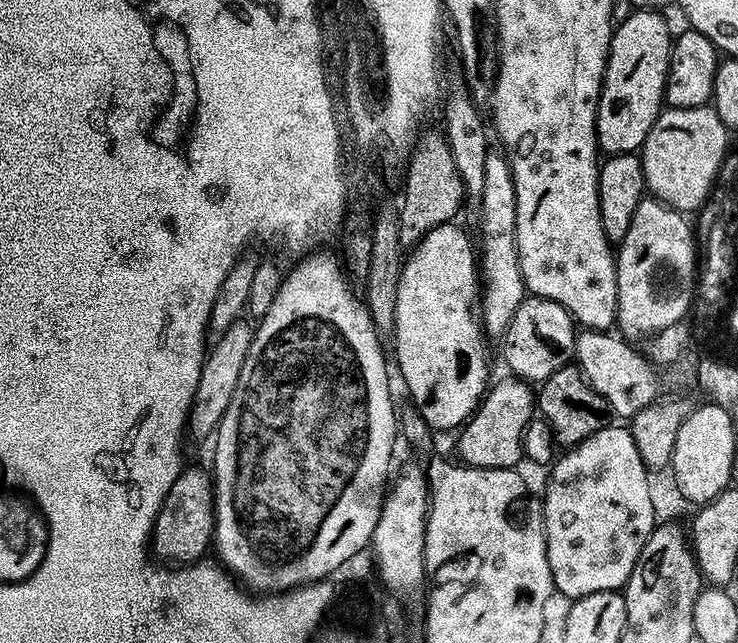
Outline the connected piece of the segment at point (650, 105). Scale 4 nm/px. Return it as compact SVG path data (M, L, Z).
M632 10L624 21L615 25L612 41L608 47L608 65L602 74L604 85L599 85L600 104L596 107L596 130L604 132L640 132L647 134L654 126L665 103L664 87L668 84L668 63L672 57L674 32L668 29L661 13L656 10Z

